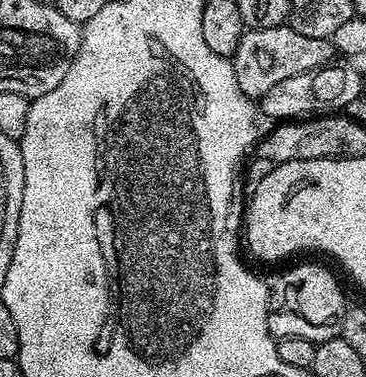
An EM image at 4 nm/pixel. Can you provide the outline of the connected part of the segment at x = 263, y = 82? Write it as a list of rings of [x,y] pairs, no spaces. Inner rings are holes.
[[[286,24],[275,28],[246,29],[231,61],[235,68],[235,80],[239,80],[239,88],[243,88],[248,98],[260,100],[268,90],[275,88],[275,84],[283,84],[283,80],[291,76],[330,65],[334,58],[335,51],[330,39],[302,36]]]

